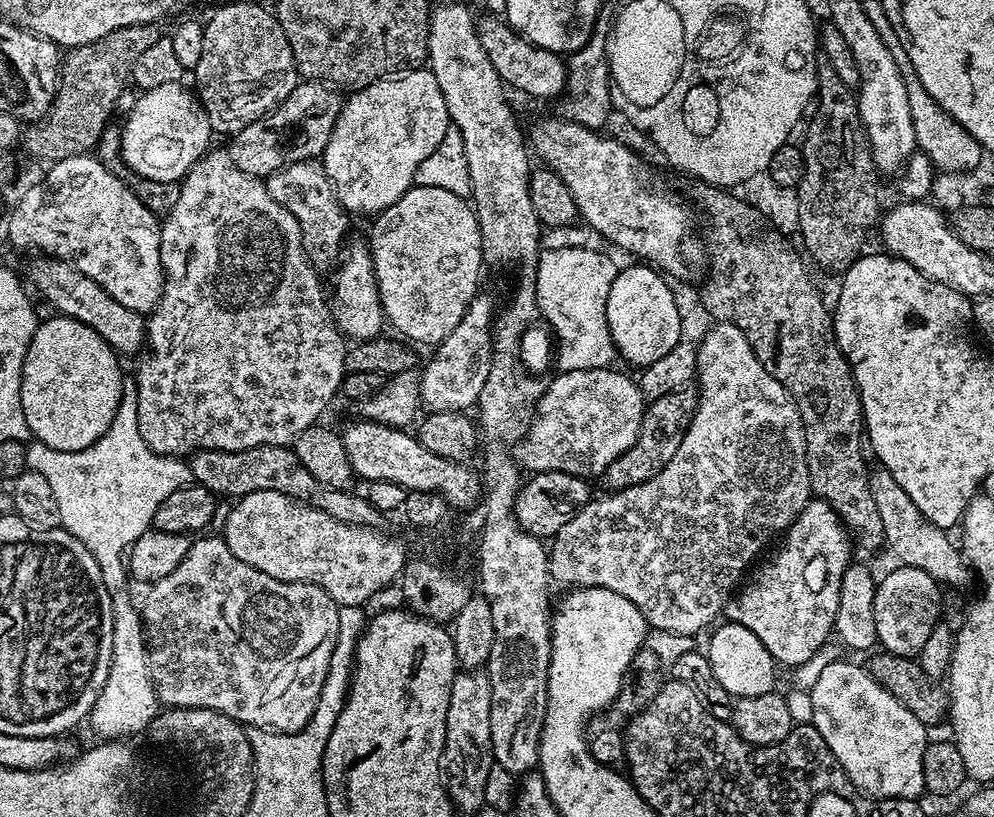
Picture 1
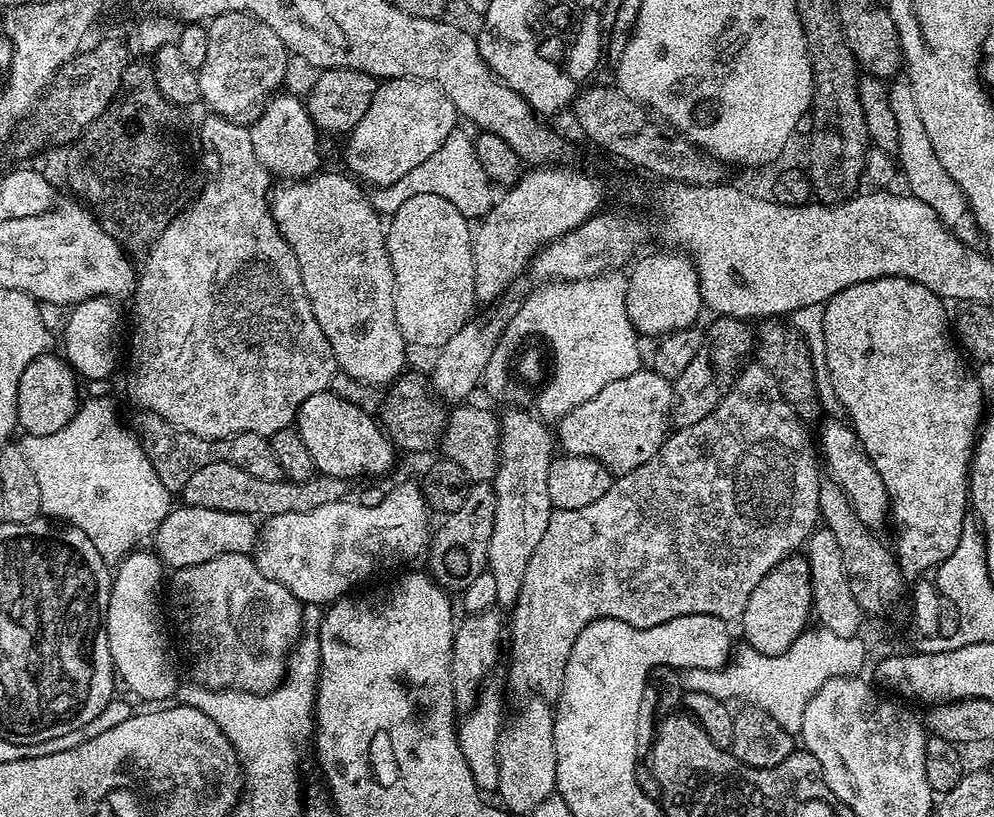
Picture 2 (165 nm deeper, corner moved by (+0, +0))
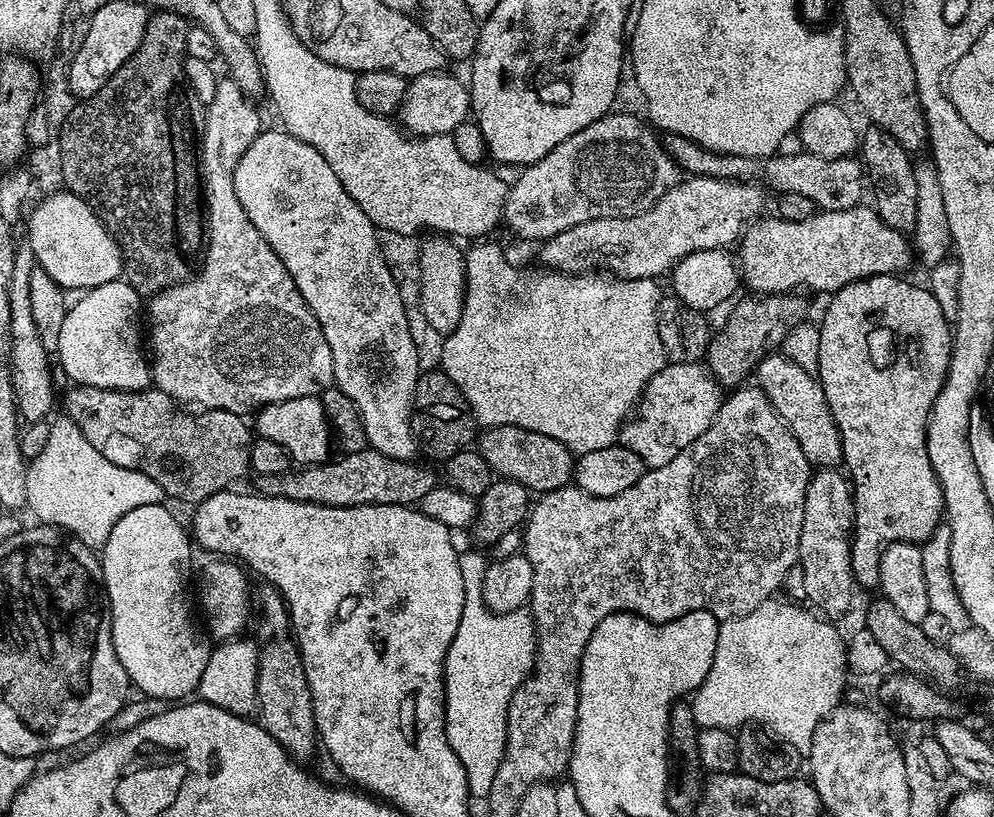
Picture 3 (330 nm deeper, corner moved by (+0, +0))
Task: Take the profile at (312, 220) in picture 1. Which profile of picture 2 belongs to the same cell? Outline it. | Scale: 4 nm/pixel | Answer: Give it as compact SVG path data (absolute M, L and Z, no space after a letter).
M277 94L273 96L262 110L262 114L248 128L250 142L254 146L254 154L258 158L258 162L273 177L281 176L279 179L284 182L307 180L309 176L316 175L322 168L322 164L320 164L320 148L316 145L318 129L308 112L305 101L301 97L299 100L296 96L284 95Z

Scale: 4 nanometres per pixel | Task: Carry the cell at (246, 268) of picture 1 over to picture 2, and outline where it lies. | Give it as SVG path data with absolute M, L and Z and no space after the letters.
M215 114L205 115L205 120L200 124L200 136L204 140L212 140L212 148L216 151L216 173L208 180L208 185L199 192L198 195L181 211L180 215L174 217L172 221L166 226L166 230L162 230L162 234L154 241L151 248L147 249L146 255L148 256L144 260L144 269L141 267L138 272L138 279L136 281L136 287L134 289L134 301L136 305L132 308L132 320L130 316L130 324L136 327L136 333L131 333L130 336L130 348L132 344L132 369L128 372L128 396L142 408L145 413L153 412L155 415L160 416L161 421L172 423L173 429L189 432L195 436L200 436L203 440L226 440L230 436L237 436L243 432L257 432L260 436L272 437L275 432L282 430L283 428L293 427L298 410L302 406L302 402L306 402L306 398L310 398L310 394L318 394L319 392L329 391L329 384L331 378L338 371L336 366L336 359L334 358L334 350L330 346L330 342L326 338L326 334L322 334L322 326L318 326L318 318L314 318L314 310L310 306L310 298L306 294L306 286L302 282L302 274L298 270L298 258L294 258L294 250L290 250L290 246L286 242L286 238L282 238L282 234L278 230L278 226L274 222L272 217L272 209L270 207L270 174L264 169L258 162L258 158L254 154L254 146L250 142L250 134L248 128L243 124L235 124L230 122L226 118L217 116Z

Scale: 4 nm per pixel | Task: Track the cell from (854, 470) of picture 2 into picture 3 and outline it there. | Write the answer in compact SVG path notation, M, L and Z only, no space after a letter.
M773 354L765 356L761 360L760 365L756 367L754 380L766 394L770 404L774 406L776 413L786 422L786 426L794 434L794 438L798 438L798 446L802 446L802 454L806 454L806 458L811 460L813 465L820 468L831 468L843 461L844 451L840 441L840 431L832 417L832 409L829 408L826 402L826 394L822 390L819 379L813 373L802 370L802 366L798 366L788 356Z

